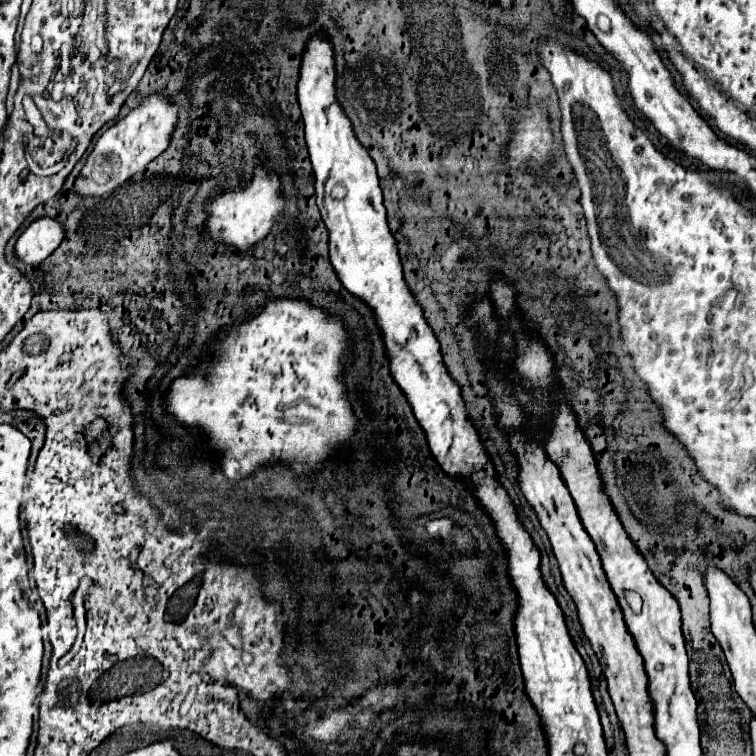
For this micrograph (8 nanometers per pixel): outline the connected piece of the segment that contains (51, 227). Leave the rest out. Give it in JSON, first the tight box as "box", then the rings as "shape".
{"box":[16,217,64,265],"shape":[[[52,217],[32,221],[16,241],[16,257],[26,265],[40,265],[64,239],[62,225]]]}

